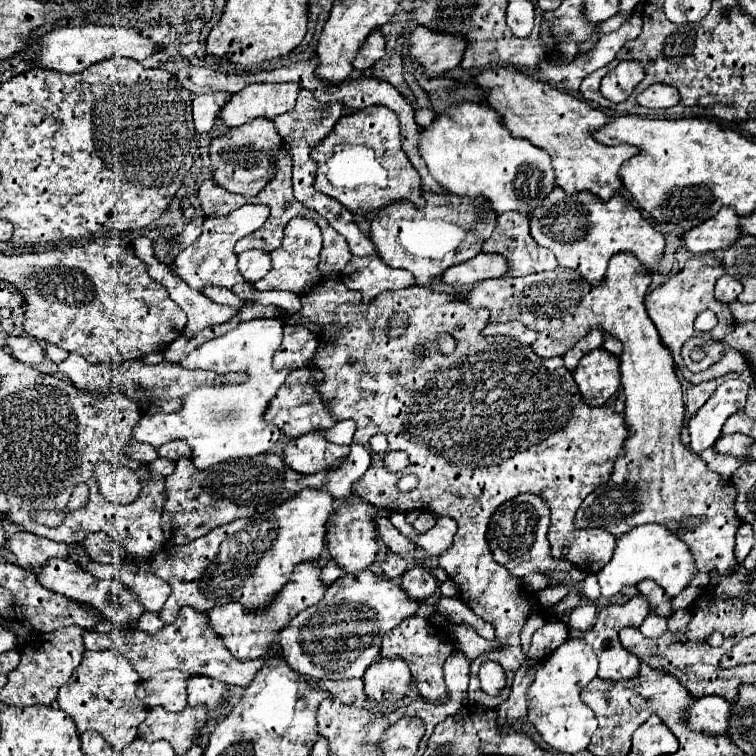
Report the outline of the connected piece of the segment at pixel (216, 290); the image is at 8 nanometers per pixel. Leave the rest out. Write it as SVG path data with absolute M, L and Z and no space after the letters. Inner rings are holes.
M204 287L202 291L206 297L210 297L212 301L216 303L222 303L222 305L232 305L232 307L240 307L244 301L234 295L230 289L224 289L224 287Z

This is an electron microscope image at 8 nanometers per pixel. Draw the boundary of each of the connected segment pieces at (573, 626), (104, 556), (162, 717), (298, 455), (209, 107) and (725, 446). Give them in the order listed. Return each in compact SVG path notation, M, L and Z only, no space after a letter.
M590 603L590 605L582 605L582 607L576 607L572 613L570 613L570 619L568 619L568 629L570 631L584 631L588 629L596 619L596 605Z
M92 533L82 541L82 549L86 551L86 555L92 561L98 563L112 563L112 565L120 565L120 555L124 555L122 547L116 545L112 541L110 535L102 533Z
M204 705L184 707L180 713L166 713L164 707L152 707L138 727L138 737L146 741L166 739L178 755L184 755L192 745L192 735L206 721L208 709Z
M310 431L286 443L284 463L298 473L320 473L340 467L348 453L348 445L326 441L326 431Z
M204 93L192 99L192 111L194 111L194 125L198 133L208 133L218 119L220 109L228 101L228 93Z
M732 433L732 435L722 435L716 443L714 449L726 455L734 455L734 457L742 457L748 449L748 445L752 445L754 439L742 435L742 433Z

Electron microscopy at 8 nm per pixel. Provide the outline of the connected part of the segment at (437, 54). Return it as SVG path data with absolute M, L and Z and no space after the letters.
M416 27L410 35L410 61L420 63L428 77L452 71L464 55L464 39L438 35L426 27Z

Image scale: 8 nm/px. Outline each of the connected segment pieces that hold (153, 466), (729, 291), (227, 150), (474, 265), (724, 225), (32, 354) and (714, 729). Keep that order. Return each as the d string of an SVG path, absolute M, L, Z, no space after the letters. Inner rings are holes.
M158 457L156 461L148 463L146 469L148 469L150 477L166 477L166 475L170 475L174 471L174 461L164 459L164 457Z
M722 275L716 281L716 299L722 303L732 303L740 295L740 291L742 291L740 281L736 281L730 275Z
M252 119L246 125L230 129L226 135L216 137L210 145L214 181L232 193L256 195L274 173L274 165L270 157L274 157L280 151L280 145L282 145L282 137L278 135L274 121L270 119ZM234 151L238 163L234 163Z
M480 253L474 259L450 267L444 275L442 281L450 285L472 285L484 279L496 279L504 277L508 273L508 261L504 261L502 255L488 255Z
M724 207L712 219L708 219L708 221L700 223L698 227L686 231L682 235L682 239L684 239L686 249L690 253L700 255L700 253L730 247L738 235L740 235L738 215L734 211L730 211L728 207Z
M10 335L10 337L6 337L6 349L10 351L12 357L16 357L18 361L28 363L28 365L44 361L44 349L32 337L14 337L14 335Z
M720 697L696 699L688 713L688 725L692 731L702 731L708 735L726 735L732 717L732 703Z

